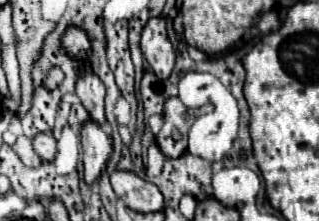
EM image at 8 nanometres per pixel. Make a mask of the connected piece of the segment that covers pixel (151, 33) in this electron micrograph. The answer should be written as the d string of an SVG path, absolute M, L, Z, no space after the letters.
M151 18L147 22L141 34L141 50L145 60L151 64L155 76L159 80L167 80L175 64L175 50L167 38L163 18Z

